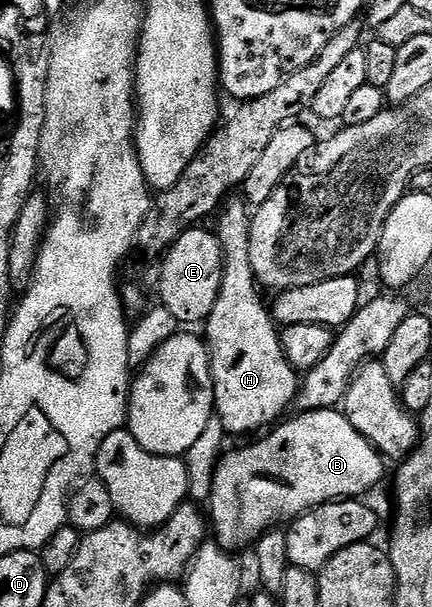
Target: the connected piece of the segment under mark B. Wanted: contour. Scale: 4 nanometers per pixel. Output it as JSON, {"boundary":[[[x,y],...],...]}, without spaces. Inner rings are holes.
{"boundary":[[[300,416],[304,418],[289,417],[286,421],[279,423],[266,438],[240,450],[236,450],[228,455],[228,453],[220,460],[216,467],[215,478],[212,481],[211,496],[208,501],[208,508],[212,514],[214,522],[214,535],[217,545],[223,547],[229,552],[236,552],[238,548],[246,546],[251,547],[257,539],[265,532],[273,529],[277,524],[288,524],[300,517],[301,514],[308,510],[313,510],[315,506],[321,506],[327,502],[338,502],[341,500],[356,500],[367,490],[372,490],[384,478],[385,459],[379,450],[375,450],[370,443],[365,440],[354,428],[354,424],[350,424],[350,420],[343,416],[337,418],[328,418],[332,416]]]}

